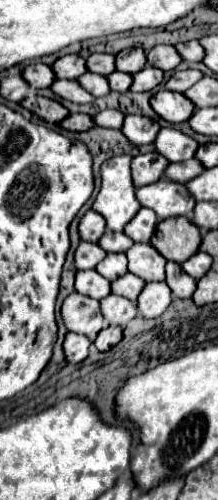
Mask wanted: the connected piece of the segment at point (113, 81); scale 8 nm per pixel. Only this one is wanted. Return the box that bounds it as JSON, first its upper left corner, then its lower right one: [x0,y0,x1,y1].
[107,71,131,93]

